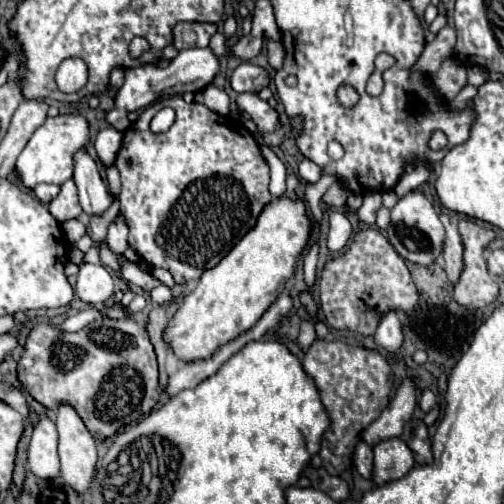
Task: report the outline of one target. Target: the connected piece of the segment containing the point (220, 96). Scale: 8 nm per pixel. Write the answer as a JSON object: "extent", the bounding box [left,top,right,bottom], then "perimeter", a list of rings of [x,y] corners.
{"extent":[195,85,231,115],"perimeter":[[[207,85],[195,95],[195,101],[209,107],[211,111],[219,113],[219,115],[229,115],[231,113],[230,97],[224,89],[215,87],[215,85]]]}

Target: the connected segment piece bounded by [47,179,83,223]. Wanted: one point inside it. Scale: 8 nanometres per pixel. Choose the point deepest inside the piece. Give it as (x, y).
(66, 206)

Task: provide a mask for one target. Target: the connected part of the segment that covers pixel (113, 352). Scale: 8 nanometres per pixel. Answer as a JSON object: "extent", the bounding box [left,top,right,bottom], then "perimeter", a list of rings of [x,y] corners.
{"extent":[17,319,159,439],"perimeter":[[[99,319],[77,333],[65,333],[53,325],[39,323],[31,329],[23,345],[23,355],[17,363],[17,379],[37,403],[41,403],[45,409],[71,405],[83,419],[89,433],[99,439],[113,437],[121,425],[137,421],[141,413],[151,411],[157,405],[157,375],[159,371],[153,345],[149,343],[145,325],[137,323],[135,319]]]}

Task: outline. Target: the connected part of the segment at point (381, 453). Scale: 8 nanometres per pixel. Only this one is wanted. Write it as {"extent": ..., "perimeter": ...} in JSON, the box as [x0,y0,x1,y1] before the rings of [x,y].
{"extent":[373,439,415,485],"perimeter":[[[387,439],[373,447],[375,467],[373,481],[377,485],[401,479],[415,465],[411,449],[401,439]]]}

